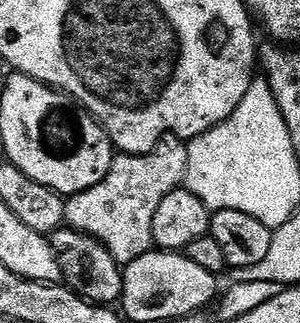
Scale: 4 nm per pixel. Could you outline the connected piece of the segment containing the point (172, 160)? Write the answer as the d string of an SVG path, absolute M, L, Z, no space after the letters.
M166 136L158 142L157 147L146 154L118 153L113 159L111 168L95 188L84 190L78 194L71 194L65 198L65 220L70 230L78 230L99 240L111 252L111 256L119 264L134 262L139 256L148 254L154 249L153 221L155 211L163 200L173 190L184 183L187 172L188 145L176 136Z

